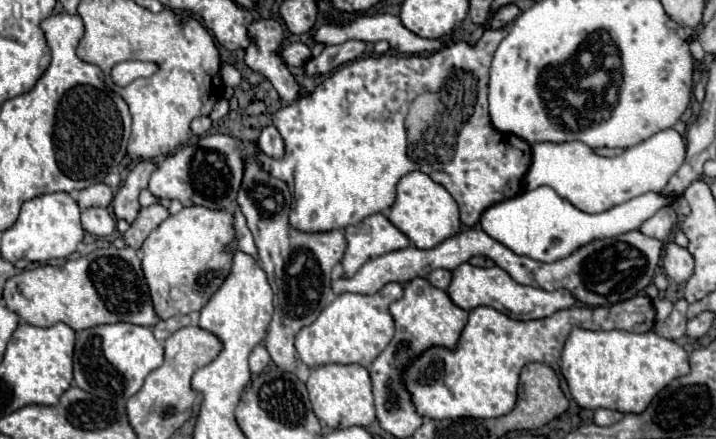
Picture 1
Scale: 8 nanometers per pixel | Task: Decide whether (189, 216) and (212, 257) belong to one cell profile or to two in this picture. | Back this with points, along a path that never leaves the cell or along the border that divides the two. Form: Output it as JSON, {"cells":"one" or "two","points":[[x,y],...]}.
{"cells":"one","points":[[194,228],[215,254]]}

